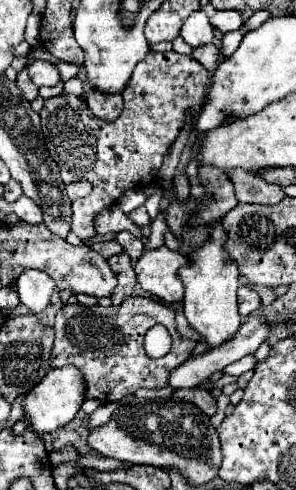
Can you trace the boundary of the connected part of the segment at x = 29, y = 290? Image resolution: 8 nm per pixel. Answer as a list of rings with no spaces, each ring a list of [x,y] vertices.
[[[34,269],[22,273],[22,277],[16,281],[16,291],[20,295],[20,303],[24,307],[28,307],[28,311],[34,315],[42,313],[48,307],[54,287],[56,287],[54,281],[46,273],[40,273]]]

